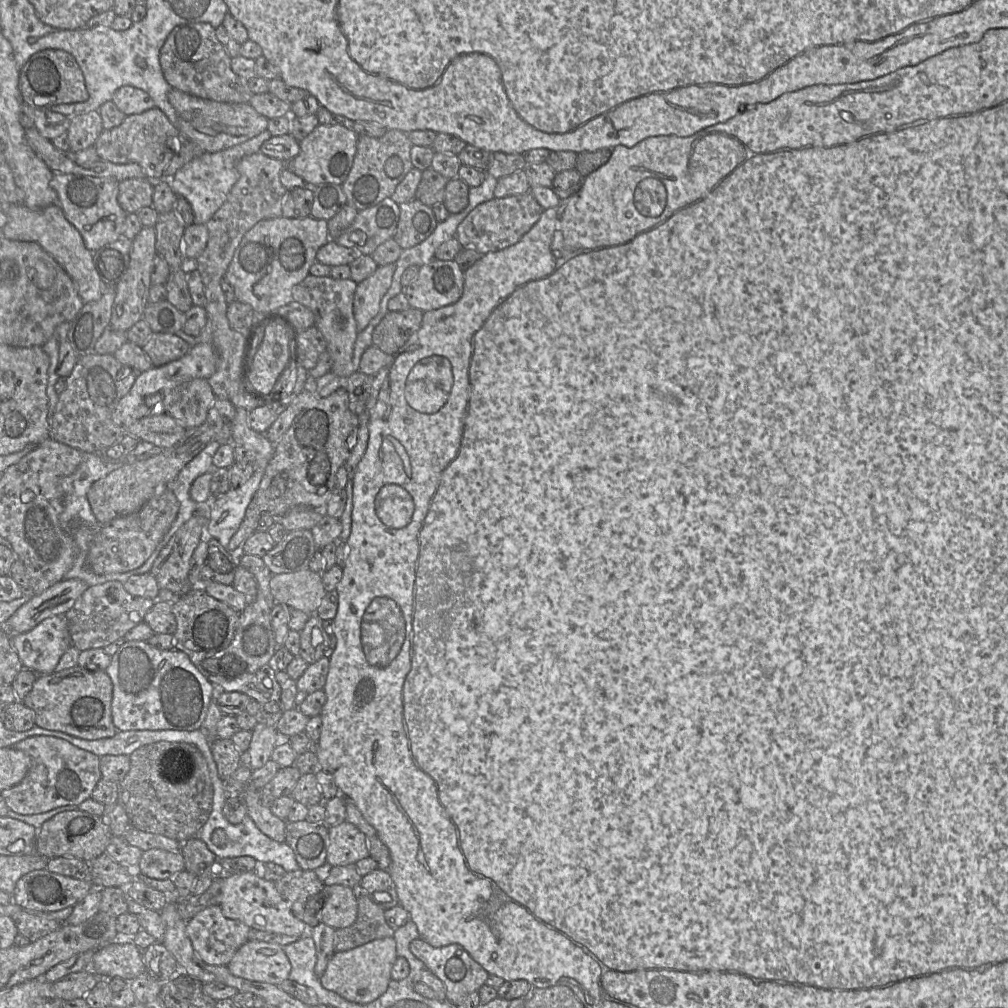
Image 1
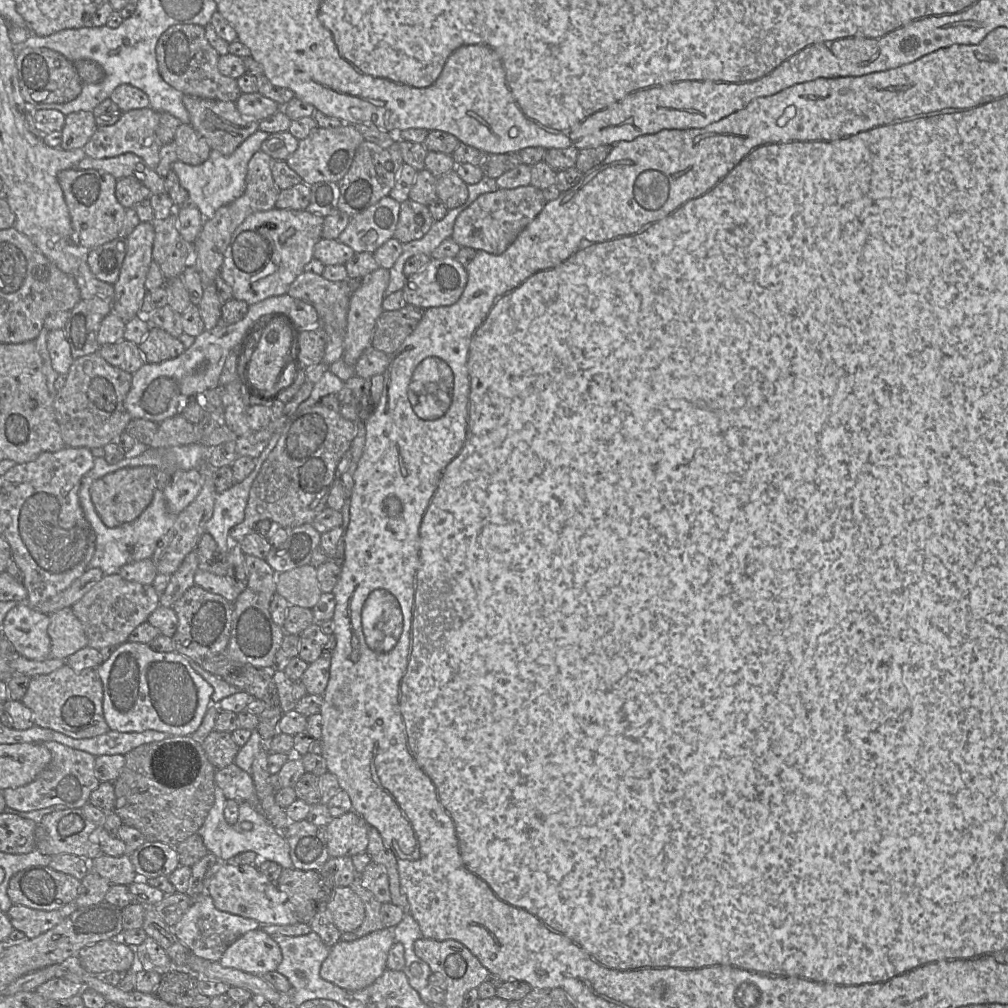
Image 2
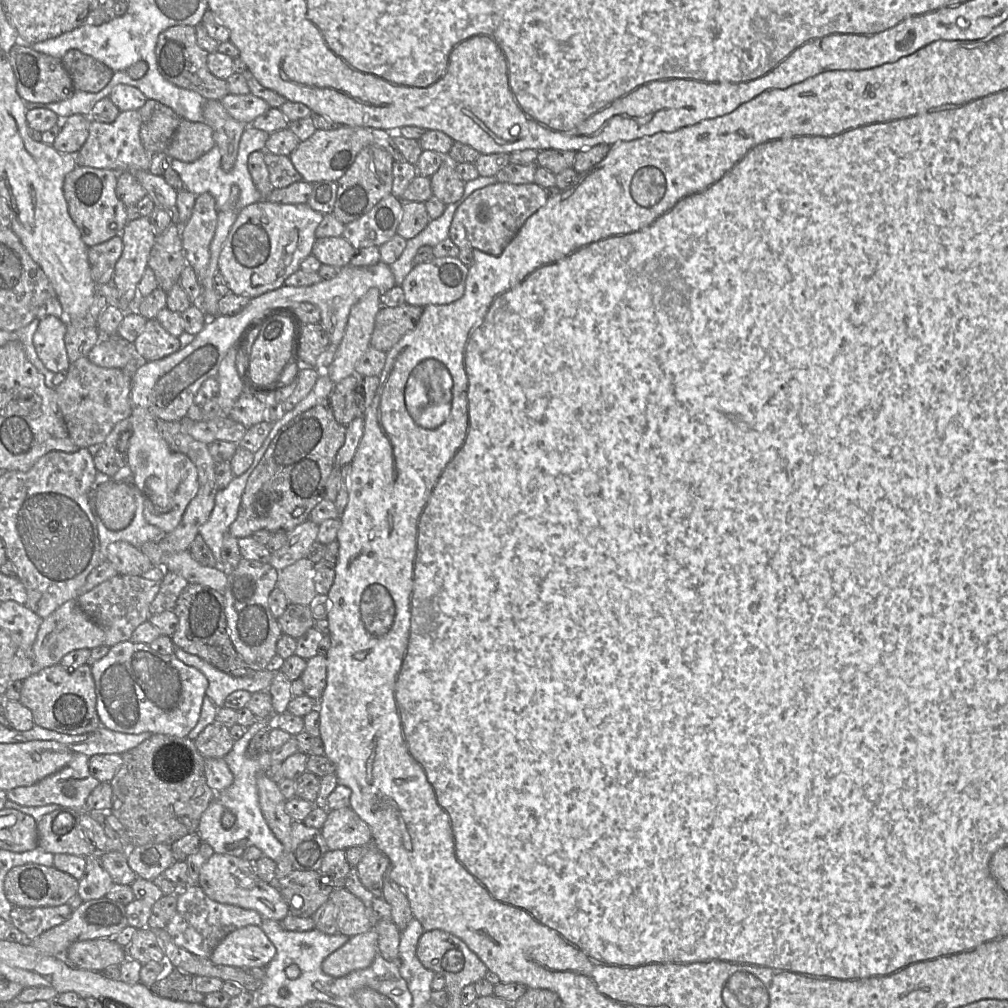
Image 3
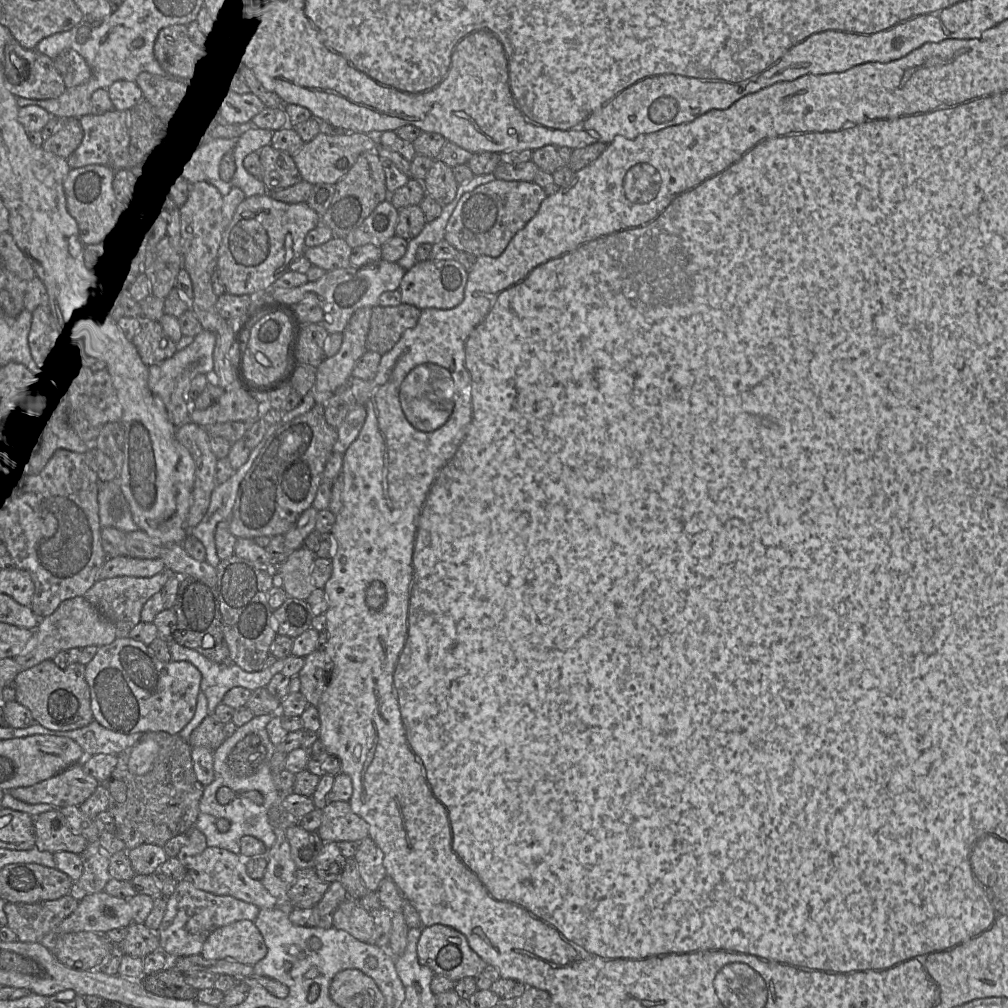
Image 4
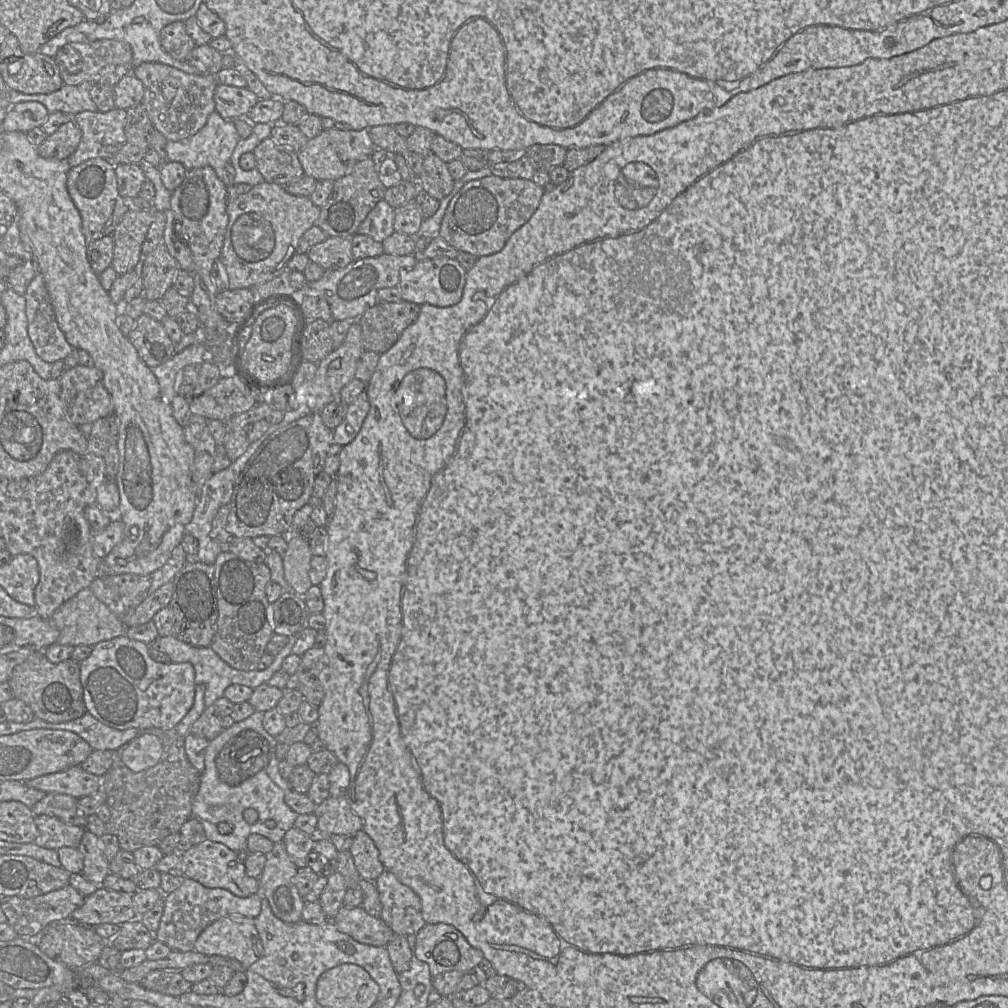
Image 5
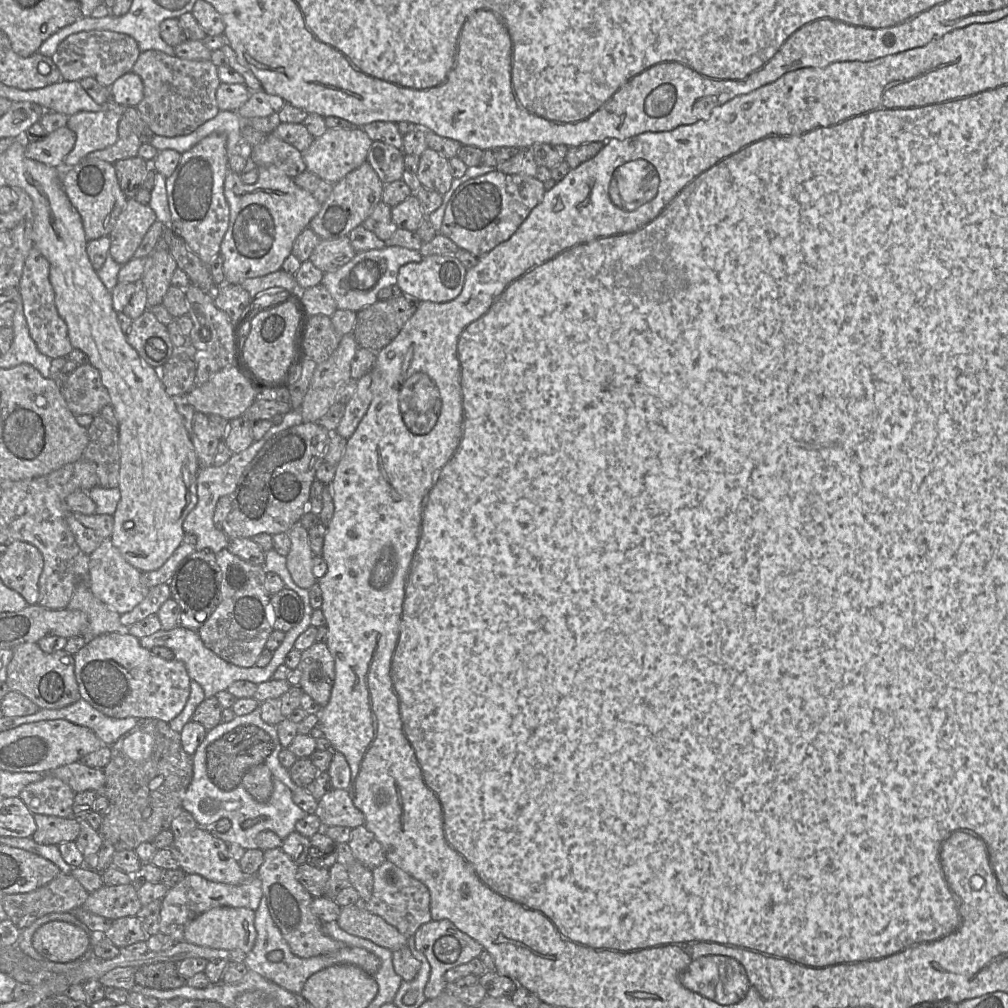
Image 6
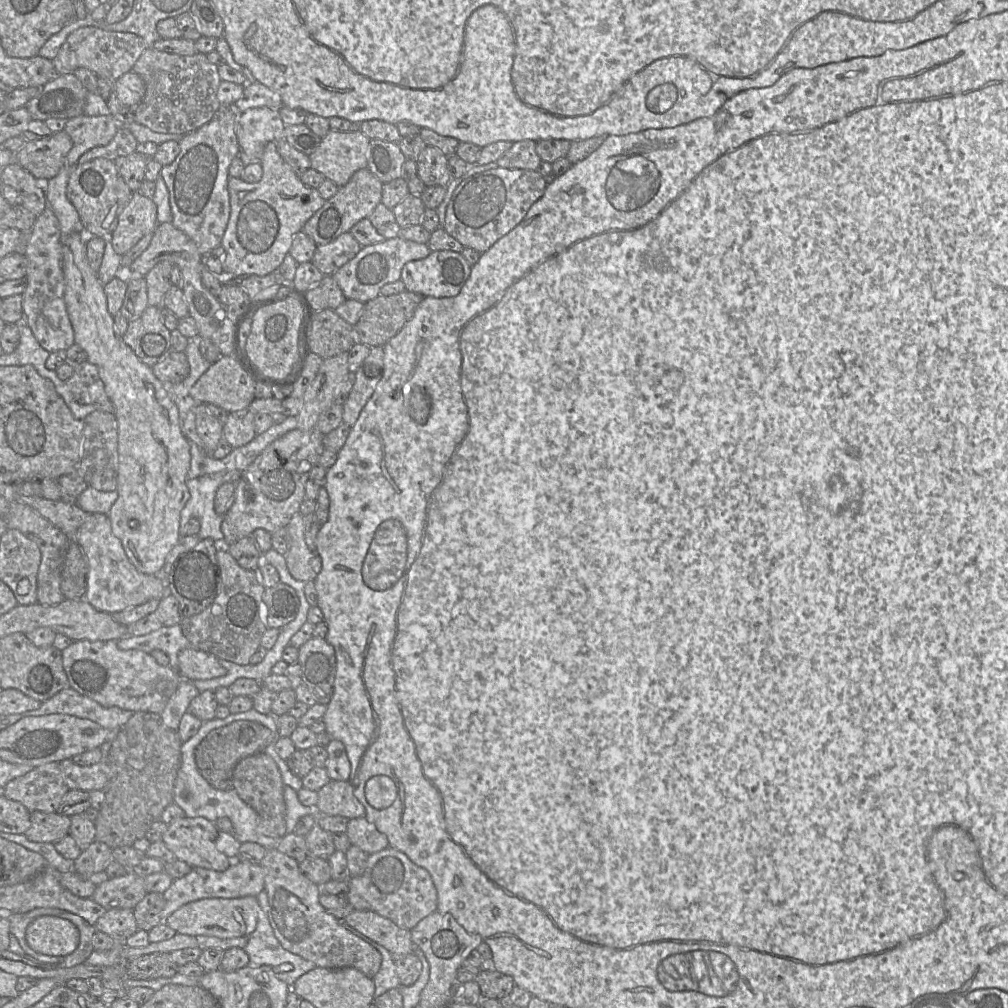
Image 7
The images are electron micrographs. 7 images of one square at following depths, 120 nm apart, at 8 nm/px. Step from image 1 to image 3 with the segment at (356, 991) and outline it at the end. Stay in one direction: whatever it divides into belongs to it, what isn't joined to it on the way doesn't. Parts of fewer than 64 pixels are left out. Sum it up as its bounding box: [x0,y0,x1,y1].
[322,928,378,978]

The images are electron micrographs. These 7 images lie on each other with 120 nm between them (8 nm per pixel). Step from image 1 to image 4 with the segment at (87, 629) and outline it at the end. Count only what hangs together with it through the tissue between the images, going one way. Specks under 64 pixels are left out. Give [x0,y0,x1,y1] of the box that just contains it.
[83,568,176,638]

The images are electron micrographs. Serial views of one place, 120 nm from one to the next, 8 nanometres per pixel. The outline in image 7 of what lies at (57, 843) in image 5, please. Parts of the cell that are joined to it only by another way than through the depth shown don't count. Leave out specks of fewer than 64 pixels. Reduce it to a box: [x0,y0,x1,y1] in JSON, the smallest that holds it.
[24,812,70,843]

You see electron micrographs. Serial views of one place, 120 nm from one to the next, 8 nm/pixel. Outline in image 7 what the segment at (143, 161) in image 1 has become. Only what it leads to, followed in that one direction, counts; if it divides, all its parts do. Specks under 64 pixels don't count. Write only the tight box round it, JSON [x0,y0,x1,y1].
[64,114,124,167]

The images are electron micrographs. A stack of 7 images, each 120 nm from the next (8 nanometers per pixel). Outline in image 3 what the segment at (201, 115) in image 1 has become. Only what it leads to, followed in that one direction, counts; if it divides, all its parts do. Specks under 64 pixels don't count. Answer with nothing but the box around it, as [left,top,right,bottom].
[203,100,246,172]

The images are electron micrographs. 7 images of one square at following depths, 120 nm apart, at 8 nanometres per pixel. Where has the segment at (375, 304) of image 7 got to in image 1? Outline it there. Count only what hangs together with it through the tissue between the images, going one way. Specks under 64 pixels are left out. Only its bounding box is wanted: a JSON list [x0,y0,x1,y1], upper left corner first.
[372,308,423,356]

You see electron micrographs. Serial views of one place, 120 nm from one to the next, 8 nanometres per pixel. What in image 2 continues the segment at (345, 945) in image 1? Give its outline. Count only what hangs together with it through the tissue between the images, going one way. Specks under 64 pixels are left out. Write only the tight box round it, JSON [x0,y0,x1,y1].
[341,875,383,941]

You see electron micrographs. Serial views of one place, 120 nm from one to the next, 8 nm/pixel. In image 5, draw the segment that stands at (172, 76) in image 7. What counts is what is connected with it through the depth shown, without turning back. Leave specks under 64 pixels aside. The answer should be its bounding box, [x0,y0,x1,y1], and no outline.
[132,62,218,141]

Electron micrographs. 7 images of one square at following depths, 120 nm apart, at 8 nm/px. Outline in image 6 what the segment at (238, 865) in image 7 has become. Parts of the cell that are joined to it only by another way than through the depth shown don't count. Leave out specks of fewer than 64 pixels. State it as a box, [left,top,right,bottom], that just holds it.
[159,874,262,942]

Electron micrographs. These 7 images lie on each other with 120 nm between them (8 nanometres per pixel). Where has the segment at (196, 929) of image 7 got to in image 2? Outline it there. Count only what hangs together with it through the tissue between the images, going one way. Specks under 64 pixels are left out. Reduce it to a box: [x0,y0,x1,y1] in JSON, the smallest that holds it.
[219,927,282,976]

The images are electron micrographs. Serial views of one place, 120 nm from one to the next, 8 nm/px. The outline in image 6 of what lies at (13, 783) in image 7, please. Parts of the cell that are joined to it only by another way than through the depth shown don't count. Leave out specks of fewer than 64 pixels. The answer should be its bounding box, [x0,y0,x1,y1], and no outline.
[19,775,75,817]

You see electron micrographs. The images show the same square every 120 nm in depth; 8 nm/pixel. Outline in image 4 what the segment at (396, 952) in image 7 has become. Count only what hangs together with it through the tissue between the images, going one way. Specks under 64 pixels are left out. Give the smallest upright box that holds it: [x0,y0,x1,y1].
[333,897,375,943]

